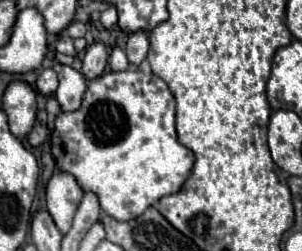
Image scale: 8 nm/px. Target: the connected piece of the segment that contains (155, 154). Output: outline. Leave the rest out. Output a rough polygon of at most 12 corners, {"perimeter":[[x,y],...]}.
{"perimeter":[[105,72],[57,114],[55,168],[115,220],[175,194],[193,152],[159,76]]}

